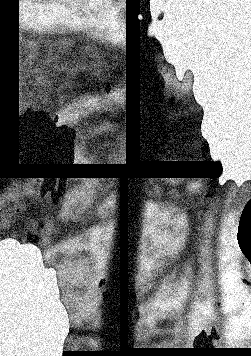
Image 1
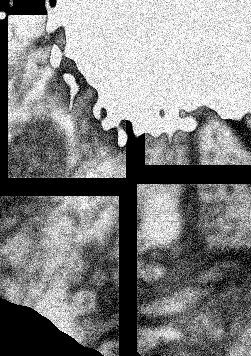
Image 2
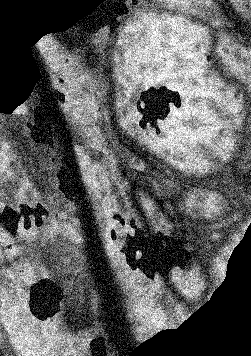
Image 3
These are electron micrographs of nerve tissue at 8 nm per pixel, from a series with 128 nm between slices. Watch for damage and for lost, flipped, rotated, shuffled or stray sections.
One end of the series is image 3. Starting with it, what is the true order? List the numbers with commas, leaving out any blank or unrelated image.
3, 2, 1

